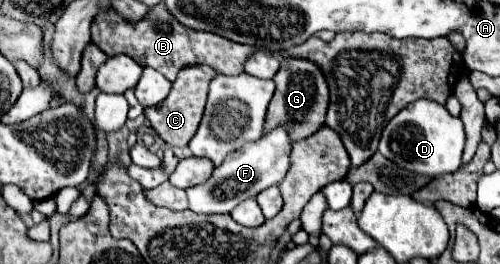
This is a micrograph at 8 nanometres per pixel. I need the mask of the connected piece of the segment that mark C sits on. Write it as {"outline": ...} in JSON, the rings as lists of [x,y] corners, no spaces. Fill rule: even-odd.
{"outline":[[[189,65],[185,69],[181,69],[181,73],[177,75],[177,79],[173,81],[171,93],[167,95],[167,99],[161,105],[149,107],[145,109],[145,117],[149,119],[151,127],[155,129],[155,133],[169,145],[173,147],[185,147],[191,137],[195,135],[203,109],[205,109],[205,101],[207,101],[207,87],[209,81],[213,79],[215,71],[207,65]]]}

